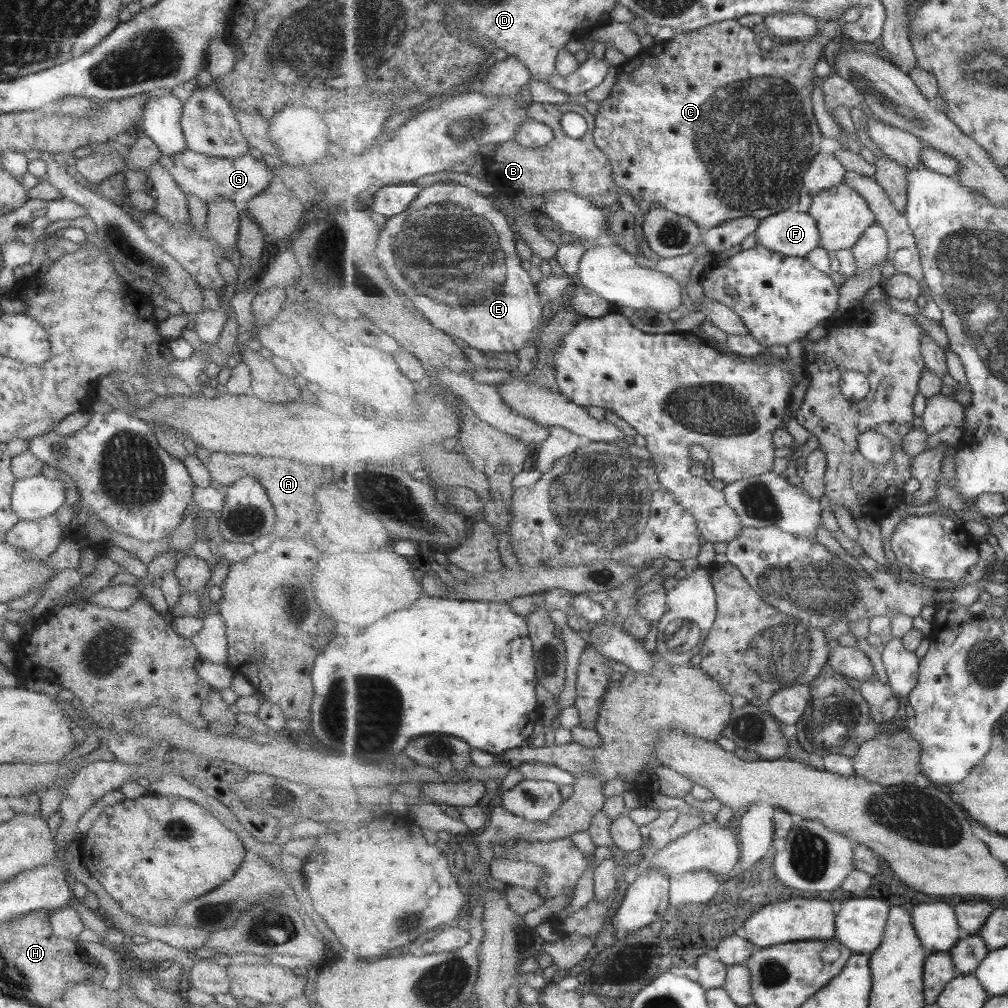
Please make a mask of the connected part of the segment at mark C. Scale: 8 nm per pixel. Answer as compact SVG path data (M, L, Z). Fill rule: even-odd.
M850 8L841 20L824 23L818 36L810 40L777 40L774 48L769 51L760 48L756 40L758 29L743 26L738 19L720 21L697 31L679 32L670 41L647 44L636 58L630 57L619 67L616 84L609 97L602 102L600 112L596 114L595 139L598 146L608 153L613 161L617 184L630 192L644 215L657 208L657 204L661 204L671 212L692 218L704 231L721 227L737 218L755 217L764 220L790 210L794 204L800 202L802 192L807 188L805 178L822 152L822 140L825 139L817 114L814 114L812 100L812 94L818 90L818 85L822 82L818 76L818 62L824 59L824 48L828 44L835 42L836 38L845 36L846 24L852 24L861 18L862 8Z

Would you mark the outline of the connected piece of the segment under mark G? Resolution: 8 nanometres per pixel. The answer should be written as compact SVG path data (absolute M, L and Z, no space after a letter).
M190 149L178 152L176 156L161 156L157 159L167 172L172 174L179 188L187 195L192 193L209 204L213 198L226 198L235 204L244 204L259 196L274 181L272 168L265 160L258 160L247 153L235 159L206 156Z

